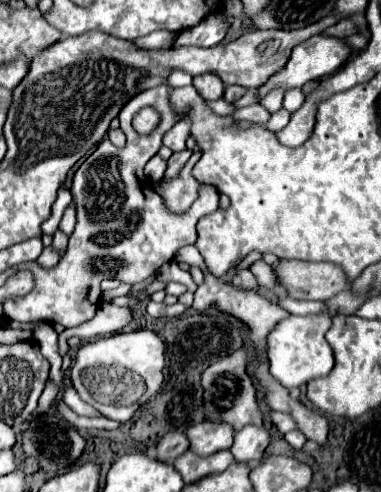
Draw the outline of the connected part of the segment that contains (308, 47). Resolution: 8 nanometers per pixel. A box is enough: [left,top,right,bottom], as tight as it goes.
[258,34,350,100]

